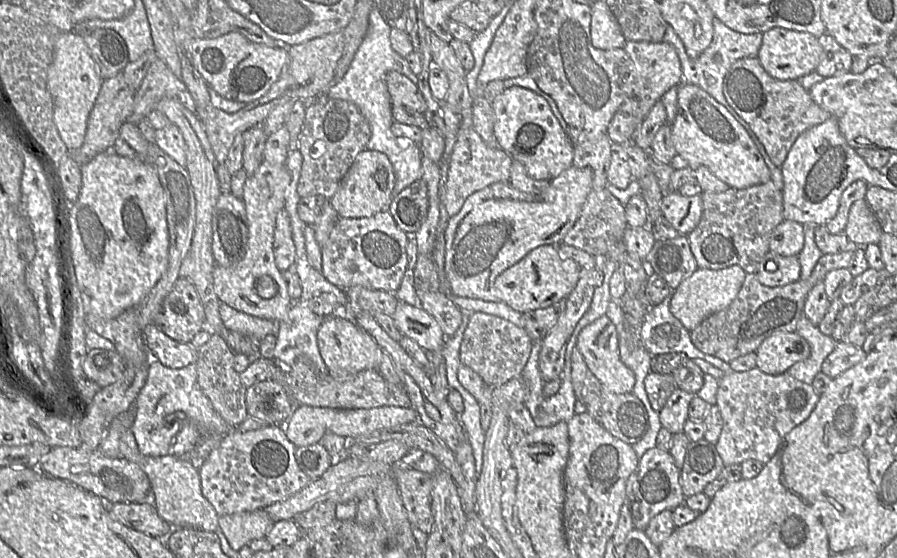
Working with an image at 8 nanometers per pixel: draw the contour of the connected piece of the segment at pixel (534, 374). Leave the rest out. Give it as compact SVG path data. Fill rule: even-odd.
M533 342L531 354L522 373L529 387L525 405L536 427L549 427L559 422L568 422L576 414L574 407L577 398L571 381L571 360L565 360L558 392L549 398L544 397L543 387L546 382L539 369L540 351L541 343Z

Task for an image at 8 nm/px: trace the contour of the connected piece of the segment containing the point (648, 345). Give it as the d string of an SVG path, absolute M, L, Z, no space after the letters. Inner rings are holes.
M670 295L657 305L647 309L644 318L639 326L638 335L644 348L652 355L662 355L668 353L684 353L689 359L701 359L709 362L713 366L714 363L708 360L709 354L701 352L691 341L690 332L682 323L671 313Z

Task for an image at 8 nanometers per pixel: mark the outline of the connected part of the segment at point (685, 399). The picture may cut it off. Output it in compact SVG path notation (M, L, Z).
M676 389L658 412L662 428L672 434L683 432L685 422L689 419L689 404L695 396L696 394Z

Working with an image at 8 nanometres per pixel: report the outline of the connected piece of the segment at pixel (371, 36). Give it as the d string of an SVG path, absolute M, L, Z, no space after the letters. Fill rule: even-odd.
M373 9L369 16L367 34L358 49L351 66L344 77L337 83L324 90L324 94L332 99L341 99L355 104L369 123L371 137L366 150L377 151L387 156L395 174L393 197L409 187L422 177L422 153L413 141L408 138L396 137L391 126L394 122L392 100L385 82L385 75L389 71L396 71L407 77L414 84L417 76L412 73L402 56L396 53L390 43L391 27L384 21L377 9Z

